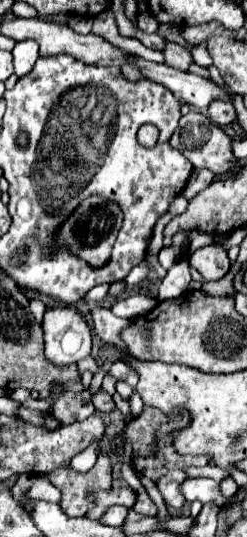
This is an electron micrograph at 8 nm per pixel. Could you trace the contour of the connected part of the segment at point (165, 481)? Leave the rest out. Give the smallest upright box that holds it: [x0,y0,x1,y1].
[156,469,186,509]

